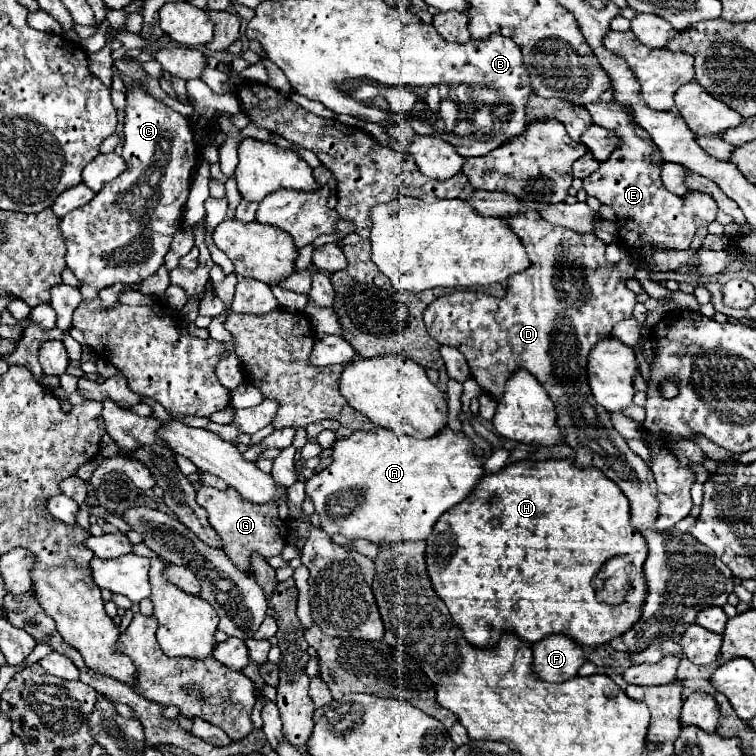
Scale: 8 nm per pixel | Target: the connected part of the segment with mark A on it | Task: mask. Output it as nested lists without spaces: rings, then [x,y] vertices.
[[[377,428],[375,432],[353,432],[349,438],[333,444],[331,458],[333,462],[325,470],[313,474],[313,478],[305,482],[305,494],[313,500],[315,512],[321,518],[321,528],[329,536],[343,534],[349,540],[363,538],[375,546],[425,540],[437,518],[465,500],[483,476],[483,458],[475,454],[473,442],[465,434],[455,434],[449,428],[429,440],[401,436],[385,428]]]

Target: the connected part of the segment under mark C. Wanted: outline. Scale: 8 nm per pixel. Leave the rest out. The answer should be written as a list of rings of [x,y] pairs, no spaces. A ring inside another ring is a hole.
[[[117,62],[115,68],[129,76],[135,84],[133,88],[125,90],[127,98],[127,120],[125,120],[125,144],[123,144],[123,158],[127,162],[127,170],[113,182],[109,182],[91,202],[87,202],[81,208],[75,208],[67,216],[61,218],[61,232],[67,244],[67,266],[69,270],[83,280],[83,286],[79,288],[81,296],[85,300],[97,298],[99,290],[113,284],[139,284],[145,278],[153,276],[159,266],[163,264],[165,254],[169,252],[169,244],[173,234],[181,228],[181,214],[189,196],[189,184],[193,178],[193,166],[199,162],[199,146],[195,142],[195,134],[191,130],[191,124],[185,116],[163,104],[161,100],[155,100],[141,88],[147,72],[141,68],[139,62]],[[141,214],[149,214],[147,220],[141,220]]]

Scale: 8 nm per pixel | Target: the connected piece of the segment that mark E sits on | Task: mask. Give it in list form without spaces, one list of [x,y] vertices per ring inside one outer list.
[[[595,102],[589,104],[587,110],[597,126],[613,130],[621,140],[617,152],[613,152],[613,156],[609,156],[597,172],[583,180],[583,190],[587,196],[595,196],[601,204],[613,208],[623,248],[629,248],[627,252],[631,256],[639,254],[641,258],[653,254],[655,250],[689,250],[693,234],[701,226],[715,220],[715,200],[703,192],[687,192],[685,196],[677,196],[663,186],[661,166],[665,160],[661,160],[661,152],[653,140],[649,140],[647,132],[633,124],[625,108],[615,102]]]

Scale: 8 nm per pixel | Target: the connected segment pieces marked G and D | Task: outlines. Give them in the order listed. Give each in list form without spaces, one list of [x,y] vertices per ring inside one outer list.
[[[201,486],[197,490],[197,502],[207,510],[209,524],[217,530],[225,544],[225,554],[229,556],[229,560],[233,560],[233,564],[237,564],[241,572],[247,574],[251,570],[251,554],[261,554],[263,558],[281,554],[285,538],[289,534],[289,524],[287,520],[279,518],[275,504],[253,504],[233,488],[215,490],[209,486]]]
[[[523,206],[519,214],[505,218],[505,222],[523,242],[531,266],[525,272],[515,274],[507,280],[509,286],[503,298],[493,298],[481,292],[465,290],[465,292],[445,294],[433,300],[423,312],[423,322],[427,326],[427,332],[439,344],[453,346],[465,356],[471,368],[471,376],[481,386],[481,390],[489,394],[493,400],[501,400],[501,392],[505,390],[505,380],[509,380],[513,372],[521,368],[531,372],[537,378],[537,382],[547,390],[549,398],[553,400],[559,412],[557,424],[561,432],[565,428],[565,442],[575,450],[575,466],[601,470],[627,496],[631,506],[633,526],[655,528],[659,502],[657,502],[657,484],[653,480],[653,472],[649,470],[645,460],[641,460],[637,454],[629,450],[623,436],[615,432],[609,420],[609,412],[595,402],[587,382],[589,350],[599,340],[609,338],[611,328],[617,322],[631,318],[633,306],[637,304],[635,294],[625,286],[625,278],[633,276],[633,268],[637,268],[637,262],[631,256],[625,256],[619,266],[609,264],[605,258],[605,244],[595,234],[579,236],[579,232],[573,232],[569,228],[553,226],[547,220],[543,220],[533,208],[527,206]]]

